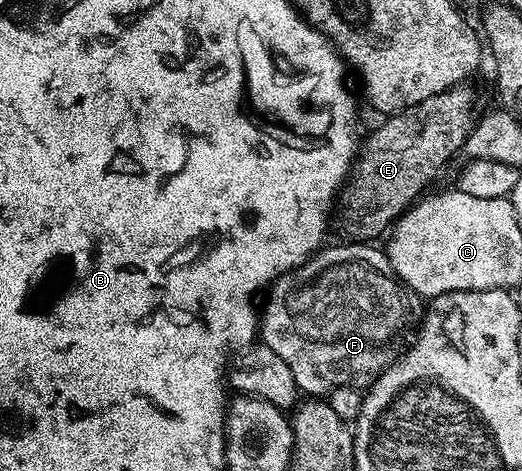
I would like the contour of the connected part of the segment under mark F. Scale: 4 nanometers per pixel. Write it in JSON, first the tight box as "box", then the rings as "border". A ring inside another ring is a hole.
{"box":[260,242,416,398],"border":[[[370,242],[341,243],[342,244],[334,245],[331,243],[329,246],[323,247],[321,250],[315,252],[301,268],[283,275],[281,279],[269,289],[268,297],[270,296],[270,301],[267,302],[266,308],[264,304],[260,312],[261,343],[268,345],[272,350],[276,350],[276,354],[280,354],[280,358],[284,358],[284,362],[288,362],[288,370],[292,370],[292,378],[296,382],[299,393],[305,394],[310,398],[329,397],[333,388],[344,388],[350,385],[362,390],[373,384],[374,379],[395,359],[396,352],[393,352],[393,348],[394,343],[398,340],[398,335],[414,320],[414,303],[416,303],[416,297],[414,293],[399,280],[397,274],[394,272],[393,266],[390,264],[390,259],[386,257],[385,251]]]}

